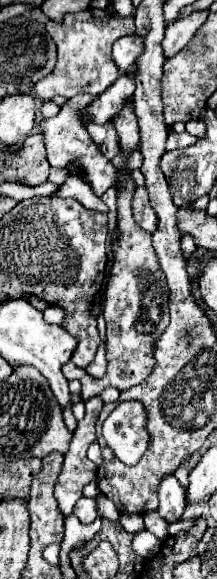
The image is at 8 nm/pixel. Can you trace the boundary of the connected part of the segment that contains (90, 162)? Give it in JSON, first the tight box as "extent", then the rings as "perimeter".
{"extent":[42,96,118,196],"perimeter":[[[74,96],[70,98],[58,116],[54,118],[46,118],[42,122],[42,132],[44,132],[44,138],[46,138],[46,152],[48,152],[48,162],[56,168],[68,168],[68,166],[78,166],[80,172],[82,172],[82,178],[84,182],[90,184],[90,188],[94,190],[96,196],[102,196],[110,186],[116,184],[116,176],[118,176],[118,170],[114,168],[114,164],[98,150],[98,146],[94,142],[90,142],[90,136],[84,128],[84,122],[80,118],[80,110],[86,108],[90,102],[94,100],[94,96]]]}

